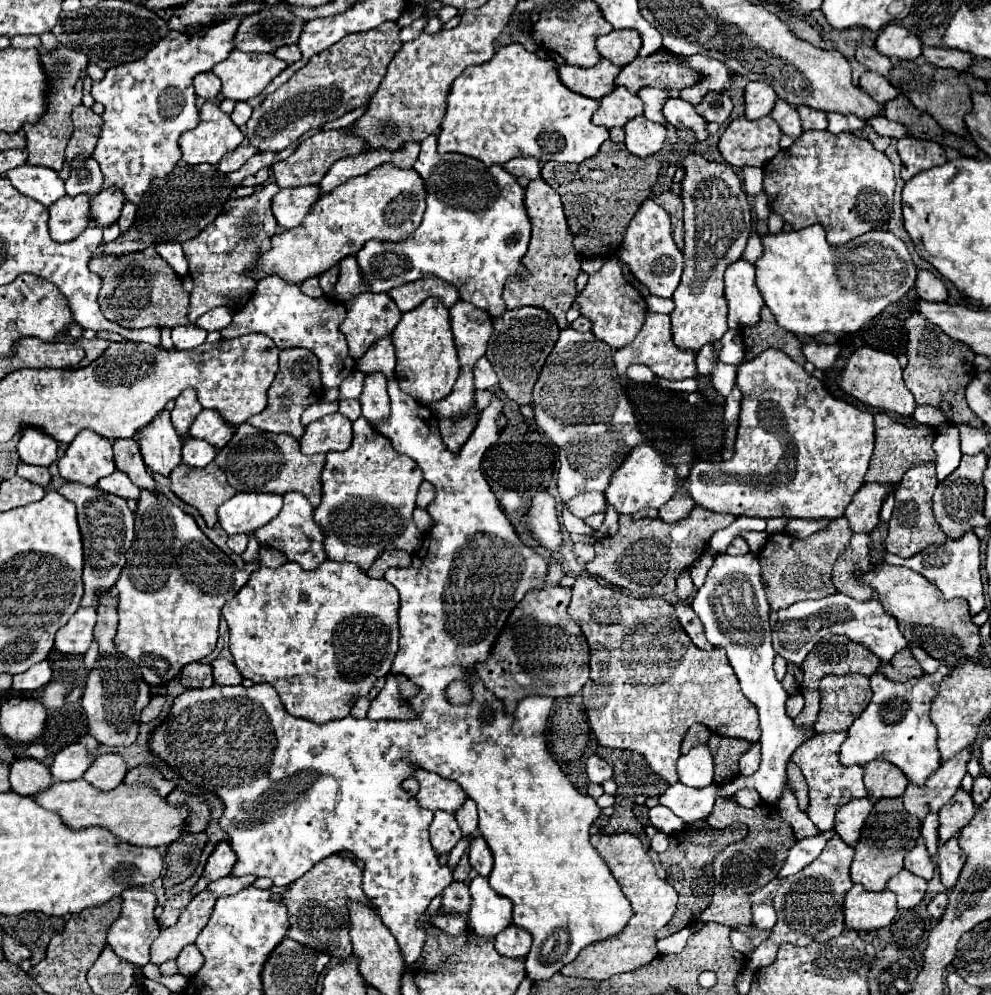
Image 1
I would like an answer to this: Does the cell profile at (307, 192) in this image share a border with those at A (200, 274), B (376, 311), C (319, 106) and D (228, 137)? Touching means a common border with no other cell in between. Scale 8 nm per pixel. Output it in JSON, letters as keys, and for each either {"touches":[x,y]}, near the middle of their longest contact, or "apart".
{"A":{"touches":[272,210]},"B":"apart","C":"apart","D":"apart"}

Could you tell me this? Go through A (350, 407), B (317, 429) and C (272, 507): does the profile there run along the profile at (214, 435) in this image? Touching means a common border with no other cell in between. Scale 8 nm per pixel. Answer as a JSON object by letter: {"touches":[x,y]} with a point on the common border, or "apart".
{"A":"apart","B":"apart","C":"apart"}

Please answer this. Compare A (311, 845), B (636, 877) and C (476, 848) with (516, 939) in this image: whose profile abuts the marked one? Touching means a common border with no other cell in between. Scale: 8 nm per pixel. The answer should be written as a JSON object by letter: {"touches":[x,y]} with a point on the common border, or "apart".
{"A":{"touches":[528,933]},"B":"apart","C":"apart"}

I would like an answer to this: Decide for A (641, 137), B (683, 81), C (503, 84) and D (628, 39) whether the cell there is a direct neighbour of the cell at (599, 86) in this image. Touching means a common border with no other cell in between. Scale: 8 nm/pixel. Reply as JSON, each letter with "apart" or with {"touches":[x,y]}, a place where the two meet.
{"A":"apart","B":{"touches":[615,77]},"C":{"touches":[572,90]},"D":{"touches":[612,62]}}

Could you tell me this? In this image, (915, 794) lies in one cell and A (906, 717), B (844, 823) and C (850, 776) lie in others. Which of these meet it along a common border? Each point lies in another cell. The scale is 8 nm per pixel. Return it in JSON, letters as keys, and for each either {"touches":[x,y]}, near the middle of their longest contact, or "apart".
{"A":{"touches":[928,778]},"B":"apart","C":"apart"}

